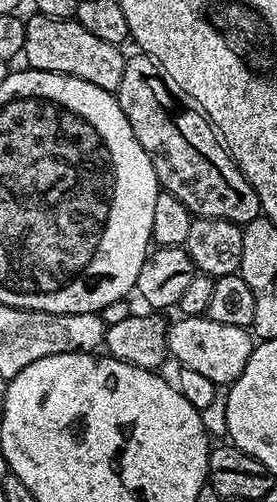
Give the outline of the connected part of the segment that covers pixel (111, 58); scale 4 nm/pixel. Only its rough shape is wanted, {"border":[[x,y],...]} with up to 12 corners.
{"border":[[77,19],[26,20],[29,67],[117,93],[127,53]]}

